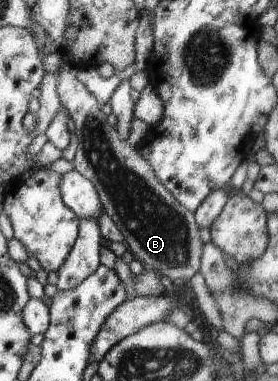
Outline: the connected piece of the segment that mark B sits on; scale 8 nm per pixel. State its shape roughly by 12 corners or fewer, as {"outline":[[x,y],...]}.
{"outline":[[61,57],[76,171],[145,268],[189,283],[194,213],[109,125]]}

